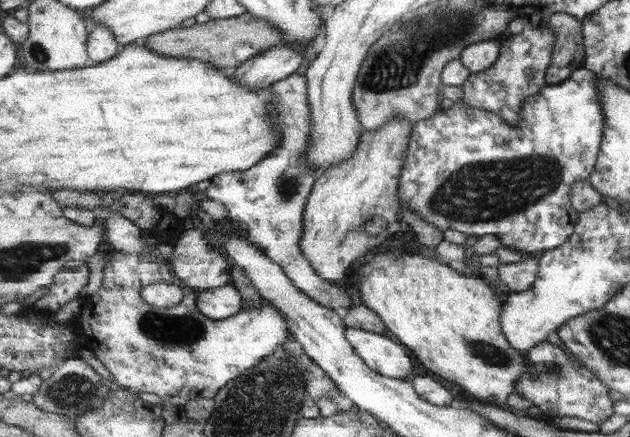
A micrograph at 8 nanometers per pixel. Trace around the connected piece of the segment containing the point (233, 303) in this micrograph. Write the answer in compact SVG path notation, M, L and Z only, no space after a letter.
M232 283L197 291L195 300L199 311L211 319L229 319L244 308L239 288Z

